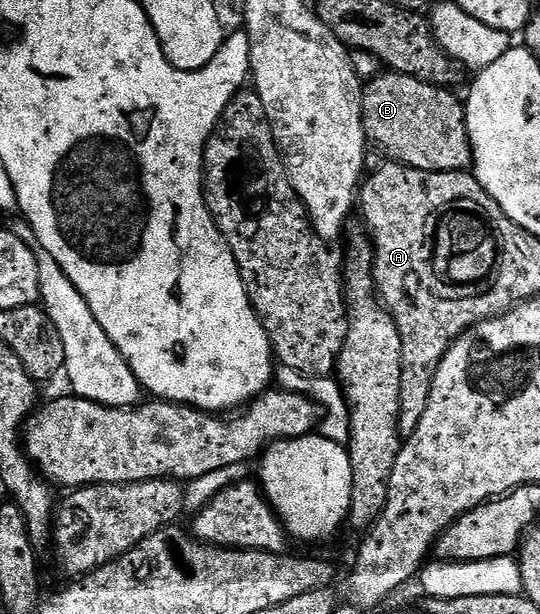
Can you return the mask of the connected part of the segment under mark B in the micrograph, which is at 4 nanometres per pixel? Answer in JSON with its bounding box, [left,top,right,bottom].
[362,71,471,173]

